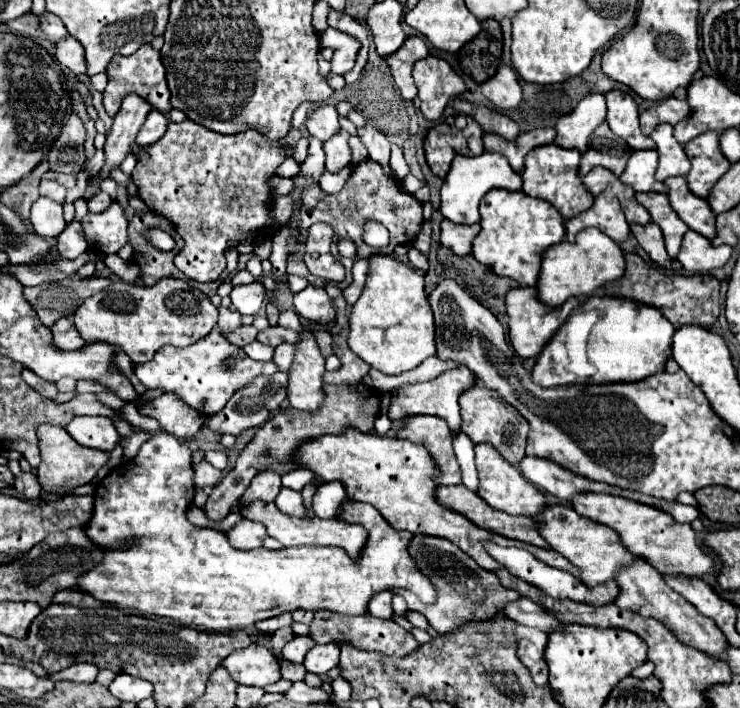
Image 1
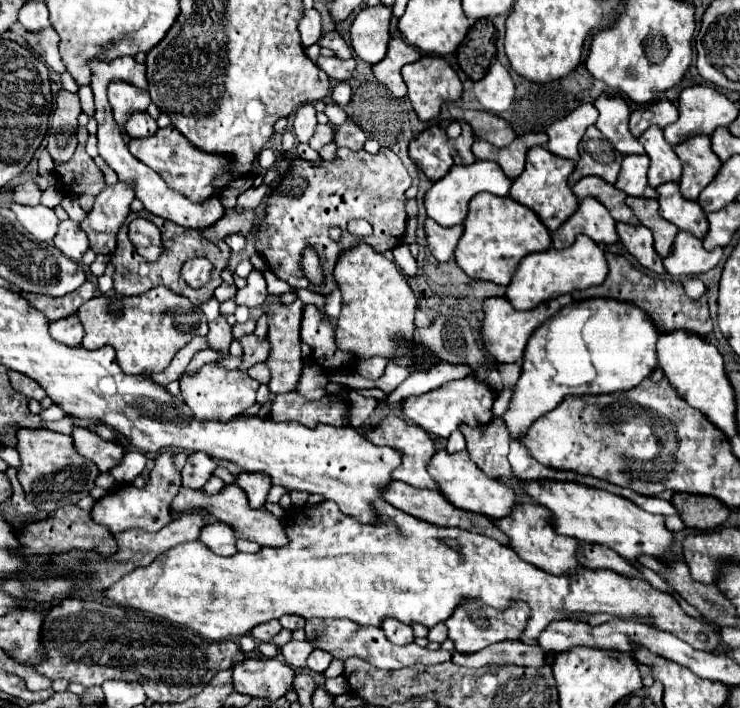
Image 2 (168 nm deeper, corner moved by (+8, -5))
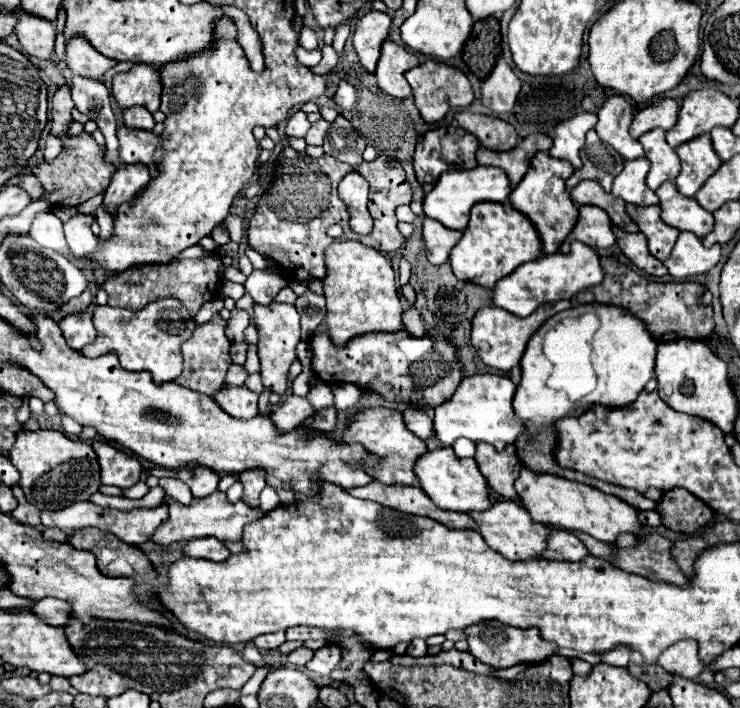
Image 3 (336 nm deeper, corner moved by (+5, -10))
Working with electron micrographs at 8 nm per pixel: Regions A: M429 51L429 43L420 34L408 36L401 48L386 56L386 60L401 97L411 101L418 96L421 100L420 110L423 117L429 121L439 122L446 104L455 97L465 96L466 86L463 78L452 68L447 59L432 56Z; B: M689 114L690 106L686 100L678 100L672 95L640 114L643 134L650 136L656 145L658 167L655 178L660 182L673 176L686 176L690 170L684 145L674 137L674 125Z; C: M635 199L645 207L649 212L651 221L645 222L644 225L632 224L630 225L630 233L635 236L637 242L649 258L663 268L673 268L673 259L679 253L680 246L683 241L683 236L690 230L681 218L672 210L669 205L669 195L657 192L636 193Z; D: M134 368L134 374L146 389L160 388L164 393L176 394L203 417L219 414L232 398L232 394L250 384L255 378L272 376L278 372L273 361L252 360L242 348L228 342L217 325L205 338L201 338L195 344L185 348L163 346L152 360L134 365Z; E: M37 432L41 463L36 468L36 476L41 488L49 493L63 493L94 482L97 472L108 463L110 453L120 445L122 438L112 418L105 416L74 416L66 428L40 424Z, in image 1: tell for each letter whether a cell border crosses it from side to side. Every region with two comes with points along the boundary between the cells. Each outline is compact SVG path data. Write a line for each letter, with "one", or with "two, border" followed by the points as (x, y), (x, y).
A: two, border (430, 55), (420, 59), (411, 70), (411, 76), (418, 95)
B: two, border (673, 125), (661, 122), (650, 135)
C: two, border (651, 221), (660, 229), (666, 252), (673, 258)
D: one
E: two, border (66, 428), (69, 436), (74, 441), (86, 447), (104, 450), (109, 453)

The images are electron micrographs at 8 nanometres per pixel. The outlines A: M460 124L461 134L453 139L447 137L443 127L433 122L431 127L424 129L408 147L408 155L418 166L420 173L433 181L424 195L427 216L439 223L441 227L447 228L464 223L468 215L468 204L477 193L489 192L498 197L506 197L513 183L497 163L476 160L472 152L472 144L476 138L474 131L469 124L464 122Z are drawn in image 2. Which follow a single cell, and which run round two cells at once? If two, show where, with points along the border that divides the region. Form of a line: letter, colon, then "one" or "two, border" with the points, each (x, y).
A: two, border (475, 161), (466, 165), (453, 164), (442, 177), (433, 181)

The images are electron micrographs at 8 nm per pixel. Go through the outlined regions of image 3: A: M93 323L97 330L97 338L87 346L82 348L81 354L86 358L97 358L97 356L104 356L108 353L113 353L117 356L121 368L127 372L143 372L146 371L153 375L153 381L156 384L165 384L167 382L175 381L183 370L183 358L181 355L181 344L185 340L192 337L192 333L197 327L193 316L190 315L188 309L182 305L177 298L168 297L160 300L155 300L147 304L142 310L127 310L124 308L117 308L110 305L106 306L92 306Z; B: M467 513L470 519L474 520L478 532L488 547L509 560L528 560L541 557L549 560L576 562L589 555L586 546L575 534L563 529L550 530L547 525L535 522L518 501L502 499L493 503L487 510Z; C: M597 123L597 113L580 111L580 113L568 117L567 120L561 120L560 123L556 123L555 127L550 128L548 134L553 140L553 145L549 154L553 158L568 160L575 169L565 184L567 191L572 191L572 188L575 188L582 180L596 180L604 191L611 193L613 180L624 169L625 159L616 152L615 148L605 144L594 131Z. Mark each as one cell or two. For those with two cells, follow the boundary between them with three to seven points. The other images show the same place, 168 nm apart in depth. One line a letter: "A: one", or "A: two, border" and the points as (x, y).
A: one
B: two, border (551, 530), (546, 536), (546, 543), (541, 552), (541, 557)
C: two, border (593, 130), (585, 137), (580, 151), (582, 165), (575, 170)

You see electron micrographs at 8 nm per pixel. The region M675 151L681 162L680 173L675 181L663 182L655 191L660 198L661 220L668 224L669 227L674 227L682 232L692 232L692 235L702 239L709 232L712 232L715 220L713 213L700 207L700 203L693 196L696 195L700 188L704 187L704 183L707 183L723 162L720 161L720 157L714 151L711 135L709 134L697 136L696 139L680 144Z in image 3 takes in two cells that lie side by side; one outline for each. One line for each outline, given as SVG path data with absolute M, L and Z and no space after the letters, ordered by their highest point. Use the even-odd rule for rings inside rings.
M700 135L675 149L681 170L675 179L680 195L693 197L723 164L714 151L711 135Z
M675 181L663 182L655 192L660 198L661 220L669 227L692 232L700 239L712 232L715 224L713 213L700 207L696 198L680 195Z

